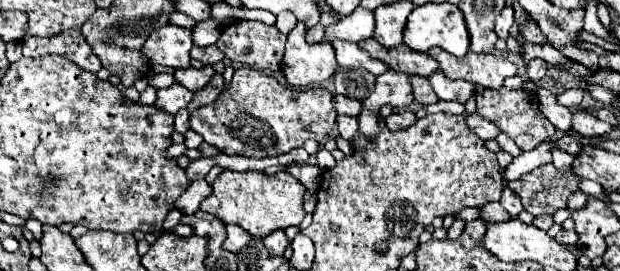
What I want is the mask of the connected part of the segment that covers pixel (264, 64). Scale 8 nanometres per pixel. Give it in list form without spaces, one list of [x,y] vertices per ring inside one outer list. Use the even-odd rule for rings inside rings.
[[[239,20],[235,26],[223,28],[217,48],[231,60],[241,62],[257,70],[277,72],[285,56],[287,36],[275,26],[263,26],[261,22]]]

